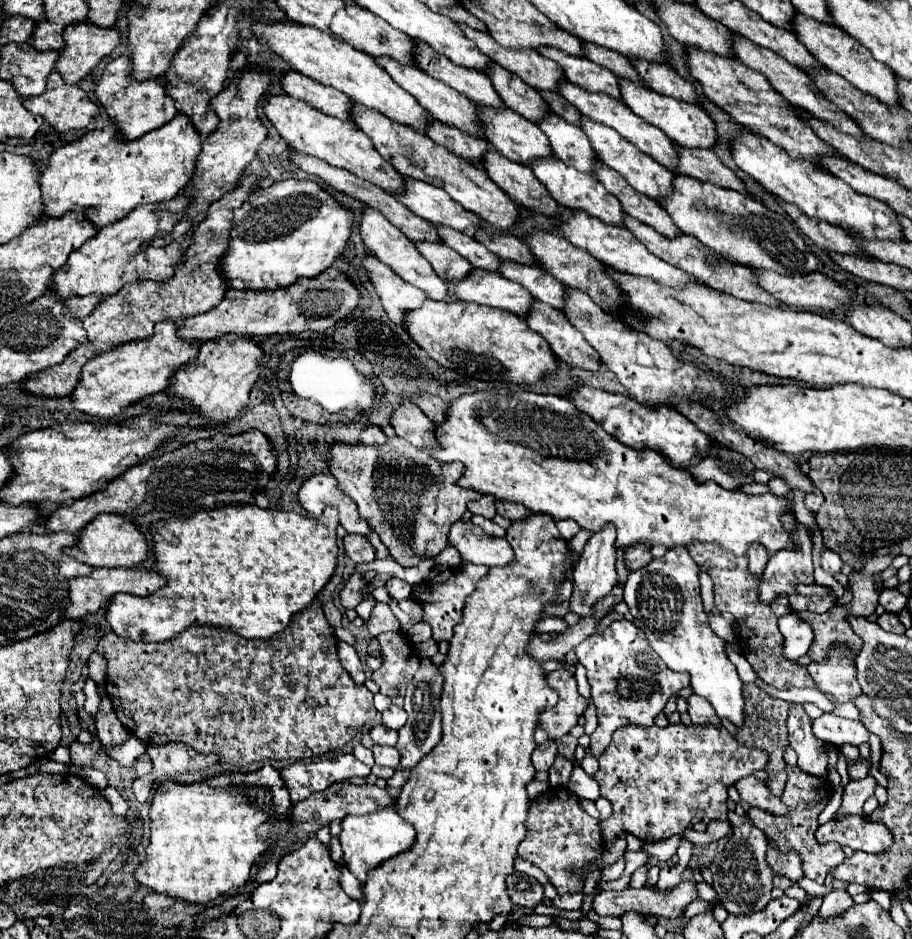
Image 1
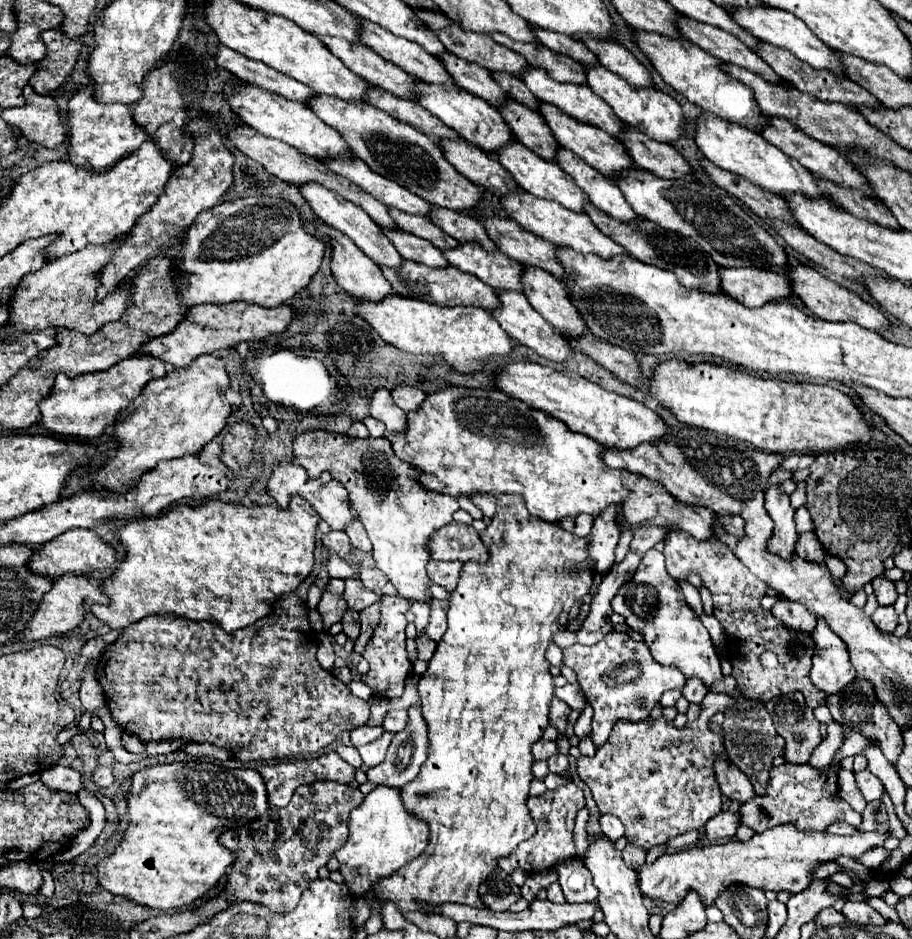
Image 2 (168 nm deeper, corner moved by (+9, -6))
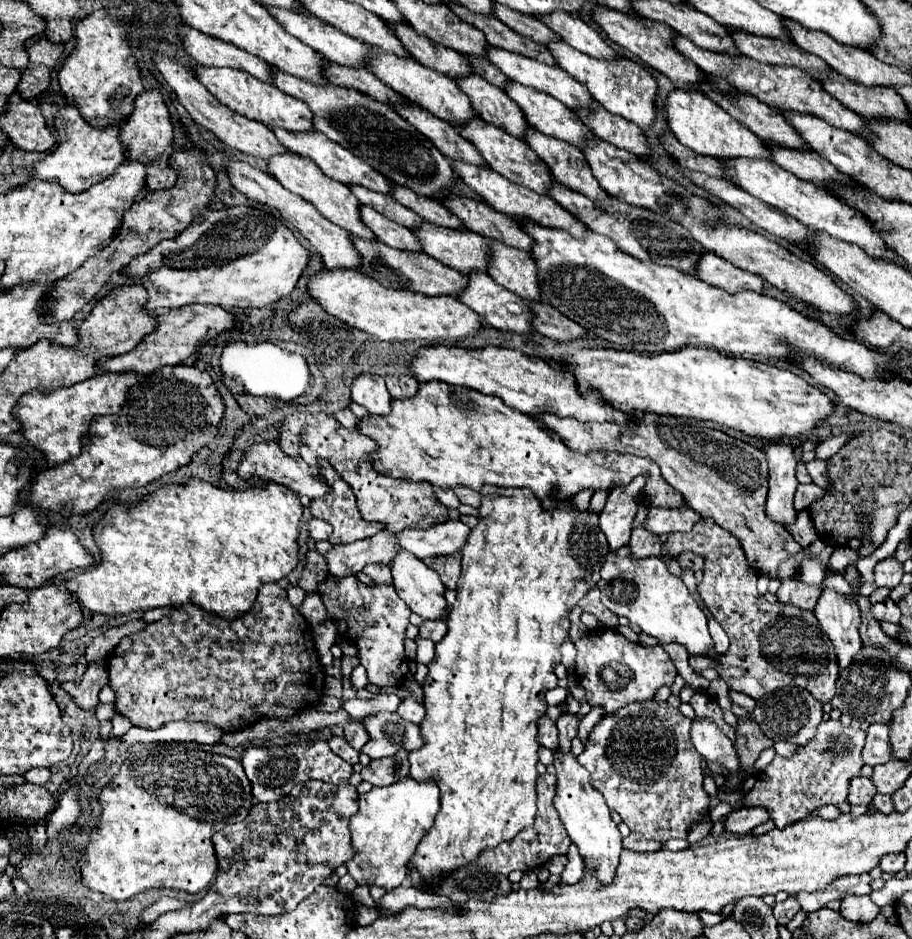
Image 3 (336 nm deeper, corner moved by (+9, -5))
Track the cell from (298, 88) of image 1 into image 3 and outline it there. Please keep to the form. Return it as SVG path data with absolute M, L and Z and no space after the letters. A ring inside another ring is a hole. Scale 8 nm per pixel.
M186 23L178 25L178 37L184 45L184 51L200 65L234 67L248 71L250 75L266 83L272 83L272 67L262 59L258 59L256 55L250 55L248 51L242 51L226 41L204 35Z

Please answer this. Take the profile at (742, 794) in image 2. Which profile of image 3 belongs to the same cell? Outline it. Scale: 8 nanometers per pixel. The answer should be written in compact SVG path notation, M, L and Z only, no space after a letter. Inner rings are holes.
M694 719L690 729L692 743L696 751L706 761L720 761L722 767L726 767L730 773L736 773L740 763L736 757L736 751L732 747L732 741L718 729L718 725L710 719Z

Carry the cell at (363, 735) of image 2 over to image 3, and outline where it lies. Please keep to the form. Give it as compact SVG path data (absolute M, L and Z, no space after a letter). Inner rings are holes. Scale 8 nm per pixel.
M348 723L348 725L344 725L344 737L346 737L346 741L354 747L354 749L362 749L364 747L364 743L368 741L368 733L366 733L366 729L364 729L364 725L362 723Z

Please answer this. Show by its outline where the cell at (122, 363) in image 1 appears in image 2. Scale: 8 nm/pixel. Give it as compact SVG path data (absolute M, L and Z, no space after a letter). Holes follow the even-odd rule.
M138 354L122 360L122 364L114 364L114 368L108 368L106 372L82 374L76 378L58 374L50 396L40 404L42 424L50 432L56 432L66 438L98 438L108 426L114 426L118 414L126 410L136 396L140 396L146 382L166 376L166 372L168 370L162 360L150 354Z

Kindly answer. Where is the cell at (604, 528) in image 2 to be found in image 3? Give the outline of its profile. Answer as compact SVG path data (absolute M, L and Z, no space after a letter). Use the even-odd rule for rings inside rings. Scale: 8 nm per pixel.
M640 475L638 479L632 479L628 485L620 485L610 491L606 507L600 513L600 529L606 535L610 549L618 549L628 543L632 521L642 501L644 483L646 479Z

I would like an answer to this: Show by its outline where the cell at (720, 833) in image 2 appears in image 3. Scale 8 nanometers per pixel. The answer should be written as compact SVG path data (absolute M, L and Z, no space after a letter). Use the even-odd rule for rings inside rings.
M742 807L734 813L730 813L728 817L724 817L726 821L726 831L734 833L734 835L748 835L752 833L752 829L760 823L766 823L768 811L764 807Z

